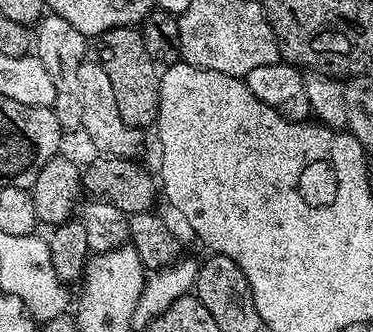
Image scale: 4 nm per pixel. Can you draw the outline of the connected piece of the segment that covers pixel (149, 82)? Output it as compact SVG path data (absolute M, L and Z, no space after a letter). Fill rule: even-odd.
M137 27L113 28L105 32L103 36L97 37L98 44L97 59L104 66L109 80L112 82L112 91L116 94L116 110L120 110L120 118L128 122L128 126L133 128L149 129L148 126L157 125L158 107L160 106L160 79L159 65L154 63L153 58L144 50L144 38Z

